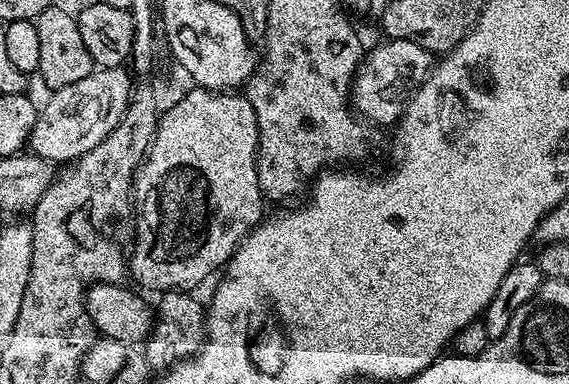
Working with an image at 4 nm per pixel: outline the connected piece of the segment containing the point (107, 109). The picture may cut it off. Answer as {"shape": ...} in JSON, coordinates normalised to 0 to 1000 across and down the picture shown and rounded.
{"shape":[[[169,177],[139,214],[97,232],[53,341],[51,388],[93,427],[120,427],[167,388],[221,294],[236,224],[220,177]]]}

